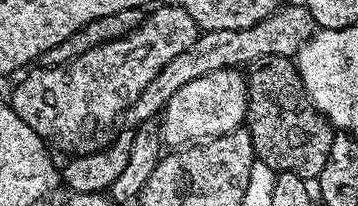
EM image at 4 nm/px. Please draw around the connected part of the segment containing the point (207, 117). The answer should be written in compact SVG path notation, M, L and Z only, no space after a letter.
M225 68L204 74L204 78L196 78L172 94L160 113L160 135L167 145L190 146L243 127L245 118L245 75L237 68Z

